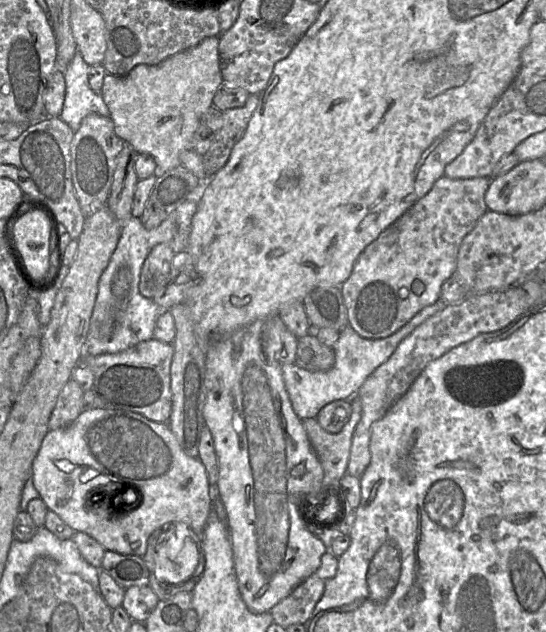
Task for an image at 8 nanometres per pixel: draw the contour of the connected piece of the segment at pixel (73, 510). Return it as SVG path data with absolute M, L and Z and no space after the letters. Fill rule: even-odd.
M88 409L84 410L70 425L65 428L49 430L32 463L33 483L39 492L40 498L45 502L48 510L55 512L75 532L84 532L98 541L105 550L115 551L119 554L137 555L143 557L147 550L149 536L158 528L166 524L182 523L188 526L200 539L212 510L212 501L209 495L209 482L205 467L199 458L189 457L180 447L176 437L167 423L158 423L146 417L128 410L119 409ZM121 482L124 485L132 485L131 495L117 492Z

